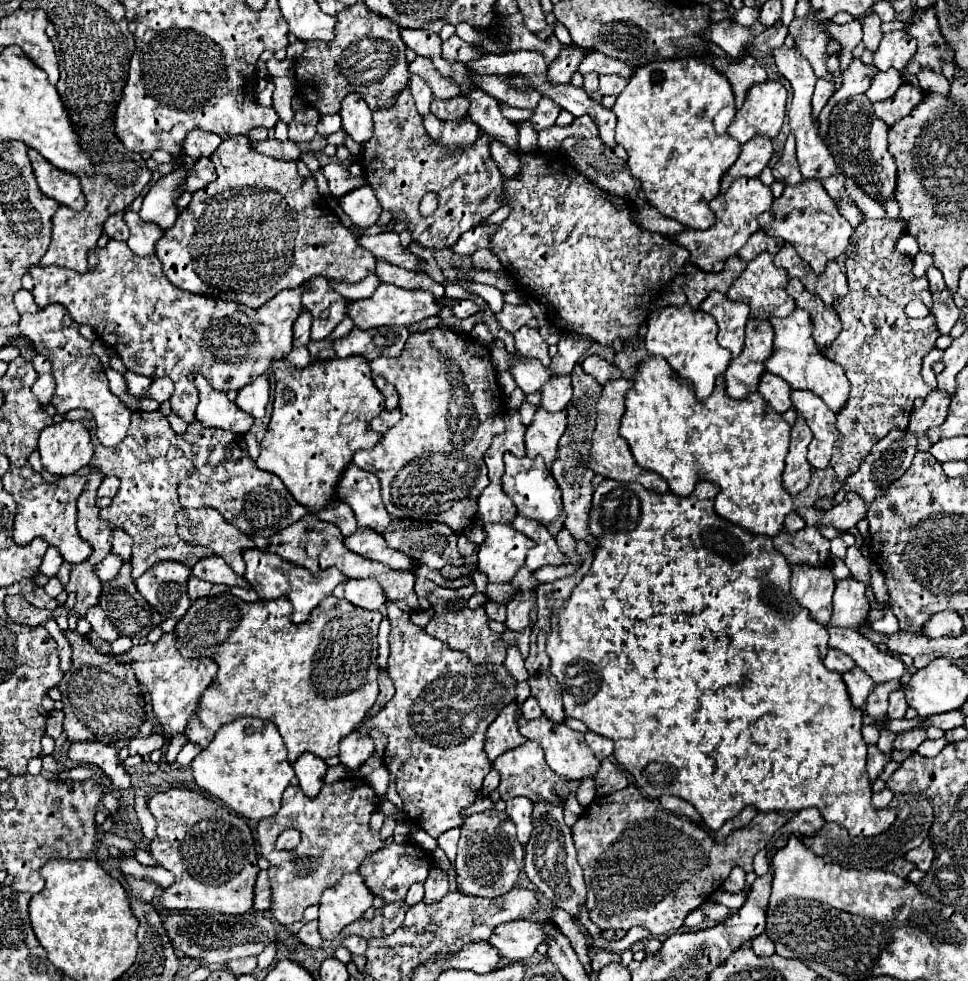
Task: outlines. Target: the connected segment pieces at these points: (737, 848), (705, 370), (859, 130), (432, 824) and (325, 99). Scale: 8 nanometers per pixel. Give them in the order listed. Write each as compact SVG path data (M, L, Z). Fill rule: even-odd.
M632 785L622 791L596 797L596 803L590 803L590 807L572 827L578 863L588 885L586 907L592 923L596 923L600 929L624 931L632 927L644 927L654 937L678 931L684 925L684 917L692 909L700 907L714 891L718 891L734 867L742 867L746 873L752 871L754 855L770 843L772 835L786 821L788 817L780 811L758 813L746 827L730 833L730 843L716 843L702 827L696 827L696 823L686 821L684 817L666 813L656 801L646 799Z
M662 307L654 309L646 323L648 331L644 337L646 349L650 355L662 355L670 367L682 377L694 383L696 399L704 401L712 389L718 375L722 375L732 359L730 351L720 347L716 341L718 325L710 313L692 307Z
M858 95L834 105L828 117L828 149L836 159L842 173L856 181L856 185L880 205L894 201L896 187L896 163L888 151L888 127L872 111L872 103L866 95Z
M388 603L388 619L392 623L390 633L390 659L388 671L394 681L394 697L374 717L364 721L358 731L368 735L372 729L388 737L384 751L384 765L396 775L396 791L402 797L404 813L412 825L424 829L434 839L452 827L460 827L460 809L470 807L482 787L484 775L490 771L490 761L484 751L486 729L498 717L506 703L516 699L514 679L508 675L504 665L476 665L464 653L446 649L446 645L430 637L422 627L414 625L406 611Z
M364 3L346 7L336 15L336 37L330 43L308 41L306 51L296 61L296 85L304 101L316 107L322 115L338 113L340 103L348 93L358 93L370 109L380 109L392 103L394 95L410 83L406 43L398 37L398 25L386 17L366 9ZM302 75L310 81L310 89L302 89Z

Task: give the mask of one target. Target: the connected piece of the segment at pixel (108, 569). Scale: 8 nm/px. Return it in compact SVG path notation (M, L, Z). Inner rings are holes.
M110 553L110 555L104 557L104 561L100 561L100 563L96 565L96 575L98 575L98 579L100 579L102 583L106 583L106 581L112 581L114 577L118 577L120 567L122 567L122 557Z

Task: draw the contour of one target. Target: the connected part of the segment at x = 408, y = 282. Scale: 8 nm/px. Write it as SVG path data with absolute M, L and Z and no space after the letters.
M378 259L378 265L376 265L376 275L384 281L384 283L392 283L396 287L402 287L402 289L426 289L430 293L434 293L436 299L444 297L444 285L434 281L428 273L416 273L416 271L406 271L406 269L400 269L400 267L394 267L382 259Z

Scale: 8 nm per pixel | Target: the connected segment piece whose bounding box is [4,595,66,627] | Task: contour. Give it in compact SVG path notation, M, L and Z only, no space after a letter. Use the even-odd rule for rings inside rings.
M12 595L12 597L6 597L4 609L14 623L38 627L38 625L46 625L48 619L57 619L66 610L66 606L58 606L54 611L42 611L42 609L36 609L34 605L30 605L24 597Z

